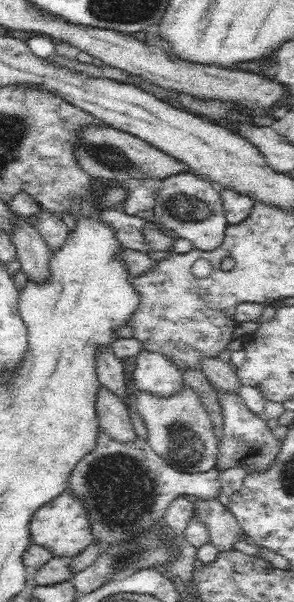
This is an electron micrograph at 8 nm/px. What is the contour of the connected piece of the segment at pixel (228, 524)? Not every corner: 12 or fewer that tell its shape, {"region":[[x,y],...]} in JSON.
{"region":[[195,500],[192,518],[207,525],[218,551],[233,549],[244,530],[218,500]]}

